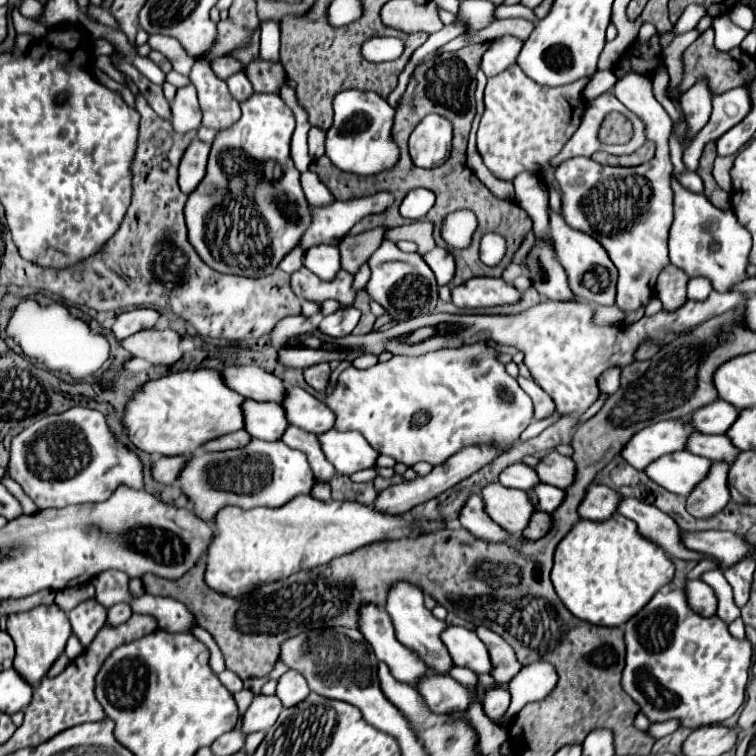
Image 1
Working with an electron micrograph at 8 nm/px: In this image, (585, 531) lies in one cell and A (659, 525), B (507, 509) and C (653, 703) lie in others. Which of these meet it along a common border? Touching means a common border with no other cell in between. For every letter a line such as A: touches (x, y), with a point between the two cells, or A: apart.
A: touches (643, 536)
B: apart
C: touches (640, 609)

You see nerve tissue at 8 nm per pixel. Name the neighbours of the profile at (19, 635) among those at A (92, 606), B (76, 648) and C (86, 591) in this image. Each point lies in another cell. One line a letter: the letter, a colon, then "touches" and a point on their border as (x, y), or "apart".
A: touches (70, 623)
B: touches (66, 642)
C: touches (60, 607)

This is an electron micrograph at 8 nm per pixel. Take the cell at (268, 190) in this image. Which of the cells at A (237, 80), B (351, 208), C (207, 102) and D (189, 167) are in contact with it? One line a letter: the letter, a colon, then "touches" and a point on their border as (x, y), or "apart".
A: touches (247, 98)
B: touches (307, 226)
C: touches (234, 121)
D: touches (205, 171)

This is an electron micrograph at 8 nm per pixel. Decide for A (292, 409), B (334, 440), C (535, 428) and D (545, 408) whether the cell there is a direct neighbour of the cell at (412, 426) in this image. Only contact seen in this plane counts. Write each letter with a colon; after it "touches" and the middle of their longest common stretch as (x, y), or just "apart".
A: touches (332, 410)
B: touches (362, 436)
C: touches (523, 430)
D: touches (527, 395)

